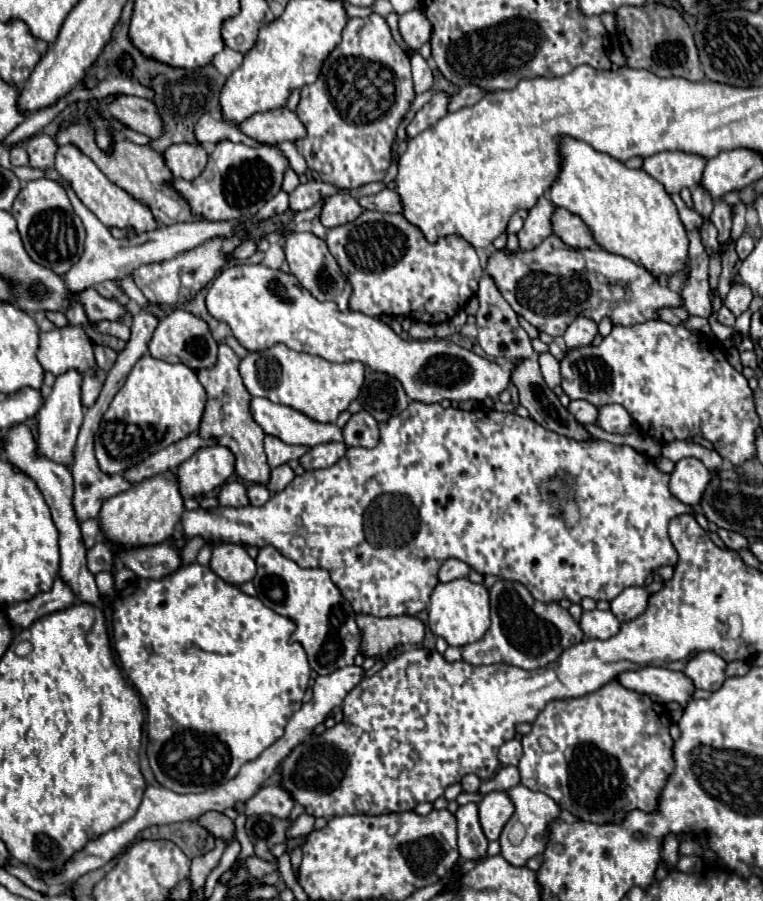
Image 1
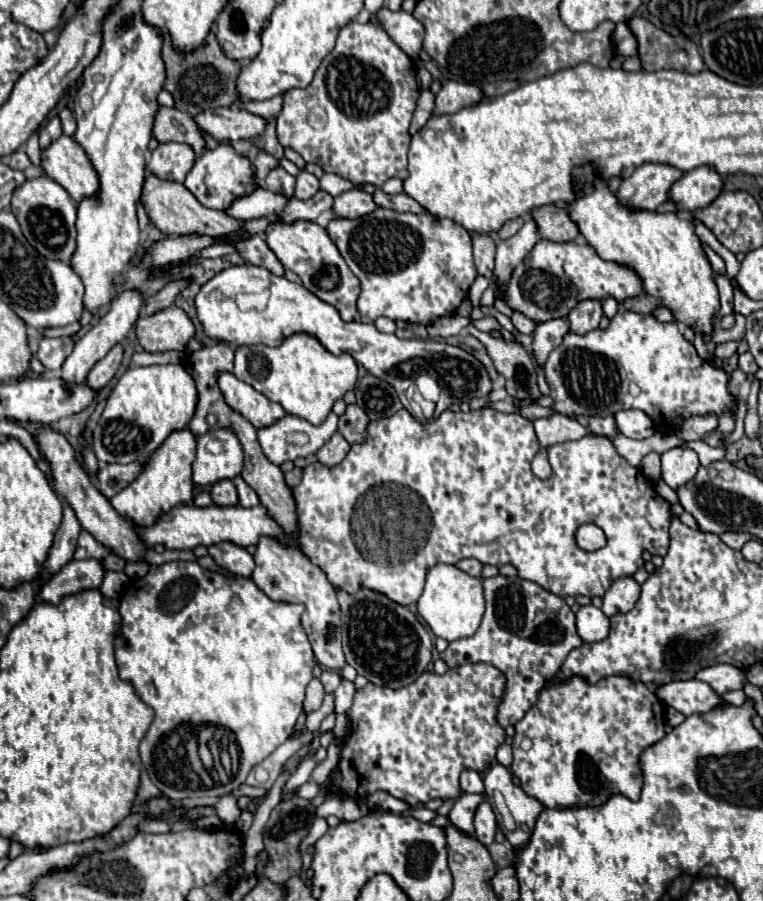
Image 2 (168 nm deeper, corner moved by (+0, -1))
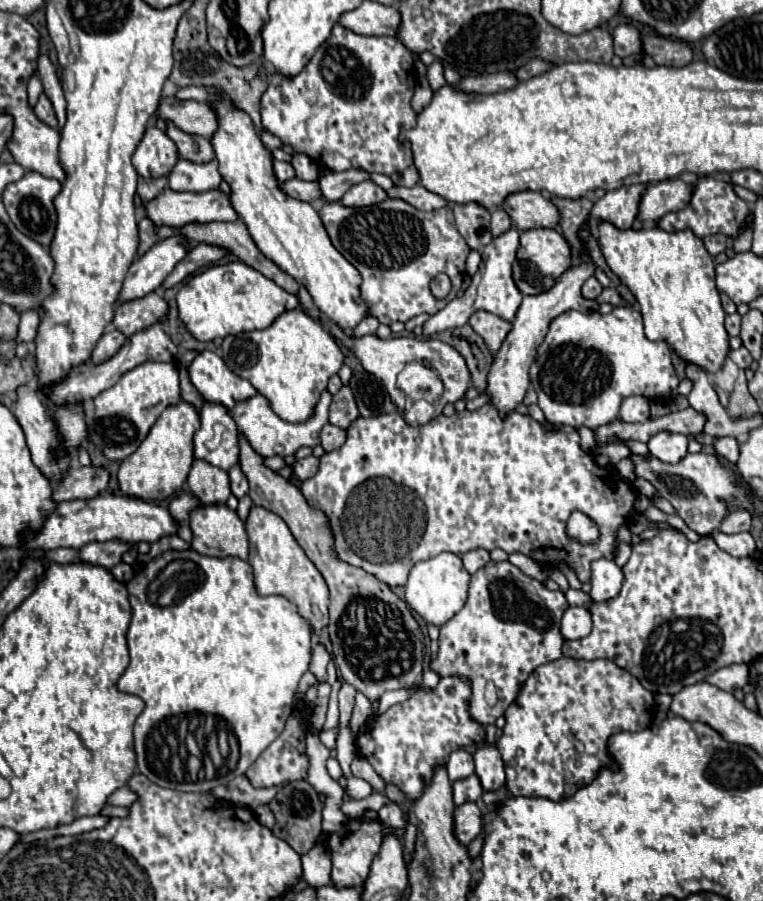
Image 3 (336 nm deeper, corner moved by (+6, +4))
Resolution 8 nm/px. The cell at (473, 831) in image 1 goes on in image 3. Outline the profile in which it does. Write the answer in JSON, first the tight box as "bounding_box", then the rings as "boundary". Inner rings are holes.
{"bounding_box":[454,773,484,805],"boundary":[[[472,773],[466,779],[454,781],[454,805],[462,805],[466,801],[476,801],[484,793],[482,783],[478,781],[478,775]]]}

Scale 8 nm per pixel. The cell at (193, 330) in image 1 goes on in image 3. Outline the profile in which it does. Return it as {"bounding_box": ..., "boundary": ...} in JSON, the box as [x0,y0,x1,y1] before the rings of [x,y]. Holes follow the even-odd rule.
{"bounding_box":[112,293,168,337],"boundary":[[[148,293],[140,299],[124,301],[116,307],[116,315],[112,319],[114,327],[122,331],[126,337],[132,337],[136,331],[142,331],[156,321],[164,319],[168,313],[166,301],[158,293]]]}

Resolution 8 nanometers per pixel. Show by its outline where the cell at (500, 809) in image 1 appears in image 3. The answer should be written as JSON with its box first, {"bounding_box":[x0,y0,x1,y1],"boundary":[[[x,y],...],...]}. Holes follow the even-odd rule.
{"bounding_box":[454,803,482,845],"boundary":[[[476,803],[454,807],[454,835],[462,845],[474,841],[482,831],[482,813]]]}

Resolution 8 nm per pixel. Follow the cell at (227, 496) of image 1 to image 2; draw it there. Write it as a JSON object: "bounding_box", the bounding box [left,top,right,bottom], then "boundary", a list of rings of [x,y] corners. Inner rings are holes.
{"bounding_box":[210,480,238,506],"boundary":[[[232,480],[216,482],[210,490],[210,496],[216,502],[216,506],[236,506],[238,504],[238,492]]]}

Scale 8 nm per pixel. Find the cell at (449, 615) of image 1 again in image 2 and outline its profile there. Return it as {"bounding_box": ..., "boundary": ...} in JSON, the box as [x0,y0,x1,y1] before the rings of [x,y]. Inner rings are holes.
{"bounding_box":[418,564,484,642],"boundary":[[[450,564],[434,566],[426,576],[424,592],[418,600],[418,614],[426,620],[430,630],[448,642],[470,638],[476,634],[484,616],[484,588],[480,578],[472,578],[466,572]]]}

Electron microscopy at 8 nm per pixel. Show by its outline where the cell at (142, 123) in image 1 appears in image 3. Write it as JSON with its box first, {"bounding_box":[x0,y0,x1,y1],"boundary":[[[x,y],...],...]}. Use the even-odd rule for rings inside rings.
{"bounding_box":[166,123,214,163],"boundary":[[[166,123],[166,125],[168,125],[168,137],[174,141],[180,159],[186,159],[192,163],[208,163],[214,159],[214,151],[212,151],[212,145],[208,139],[182,133],[172,123]]]}

